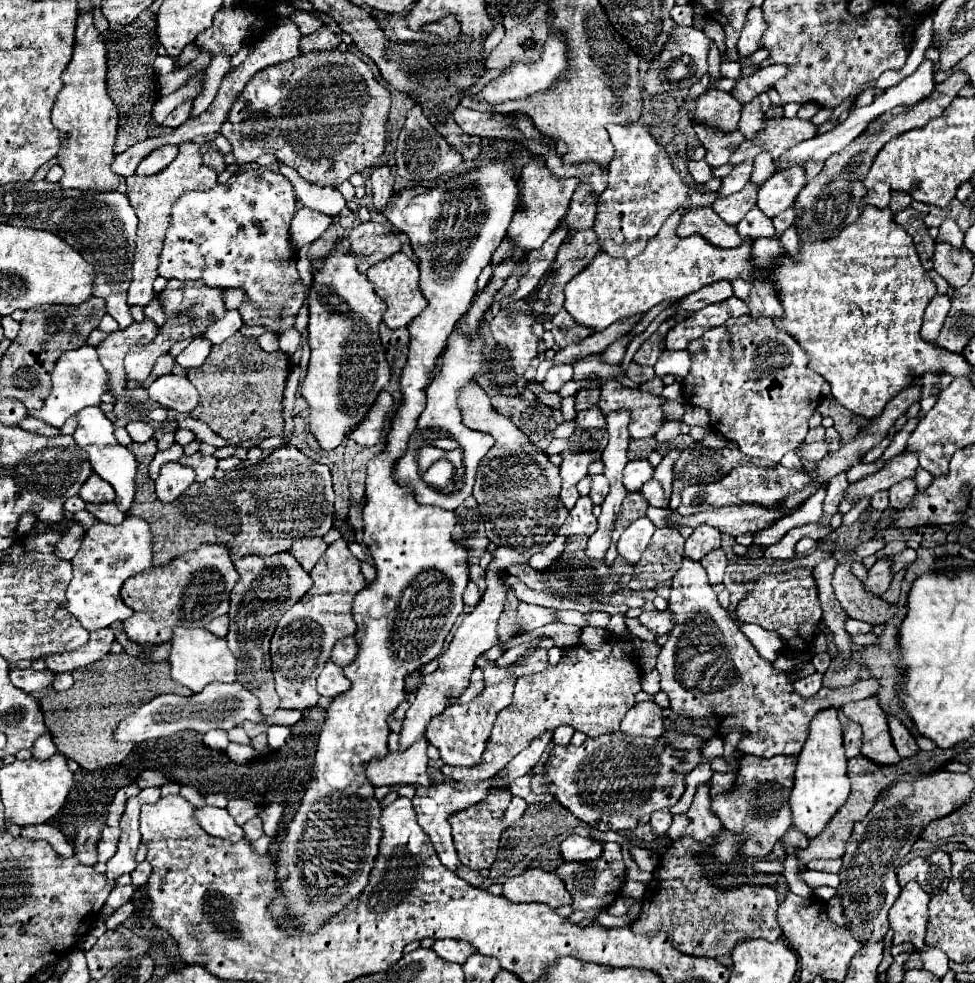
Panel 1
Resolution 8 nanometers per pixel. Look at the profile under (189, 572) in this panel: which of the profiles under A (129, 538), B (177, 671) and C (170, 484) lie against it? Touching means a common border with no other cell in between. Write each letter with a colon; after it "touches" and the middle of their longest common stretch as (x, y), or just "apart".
A: touches (121, 595)
B: touches (184, 627)
C: apart

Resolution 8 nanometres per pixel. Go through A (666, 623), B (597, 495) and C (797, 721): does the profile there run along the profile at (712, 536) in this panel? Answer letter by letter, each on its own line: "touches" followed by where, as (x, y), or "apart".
A: apart
B: apart
C: touches (692, 560)

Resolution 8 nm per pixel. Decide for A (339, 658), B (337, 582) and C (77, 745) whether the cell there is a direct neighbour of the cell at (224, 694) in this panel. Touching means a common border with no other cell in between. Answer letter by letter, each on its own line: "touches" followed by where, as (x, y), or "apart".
A: apart
B: touches (290, 709)
C: touches (136, 710)

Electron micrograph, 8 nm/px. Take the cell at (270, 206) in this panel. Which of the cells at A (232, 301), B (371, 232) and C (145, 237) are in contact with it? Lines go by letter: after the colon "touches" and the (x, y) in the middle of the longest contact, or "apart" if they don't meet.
A: touches (241, 290)
B: apart
C: touches (170, 222)

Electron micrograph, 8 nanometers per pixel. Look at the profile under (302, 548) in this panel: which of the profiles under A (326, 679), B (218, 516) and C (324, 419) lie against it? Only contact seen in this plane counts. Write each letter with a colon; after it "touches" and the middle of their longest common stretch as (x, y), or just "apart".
A: apart
B: touches (301, 537)
C: apart

